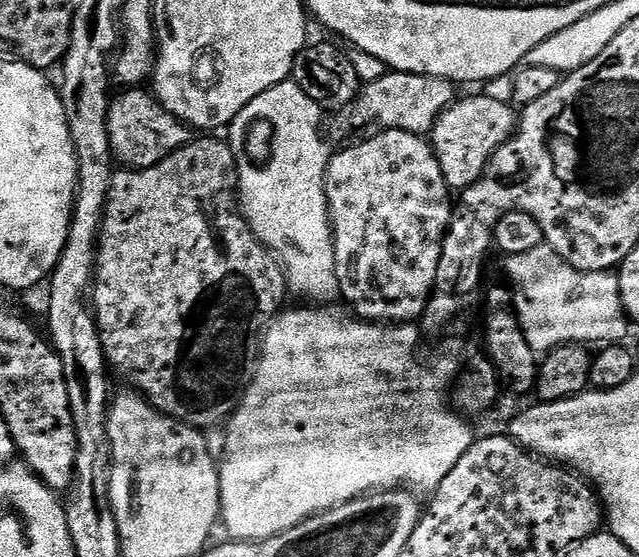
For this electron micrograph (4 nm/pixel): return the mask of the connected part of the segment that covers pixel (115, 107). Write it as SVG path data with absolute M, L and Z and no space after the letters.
M142 87L129 88L119 93L112 99L107 125L111 139L111 155L119 160L124 169L138 170L157 166L169 154L178 148L184 148L193 139L193 129L187 124L182 124L177 117L169 114L165 106L155 99L150 91Z

